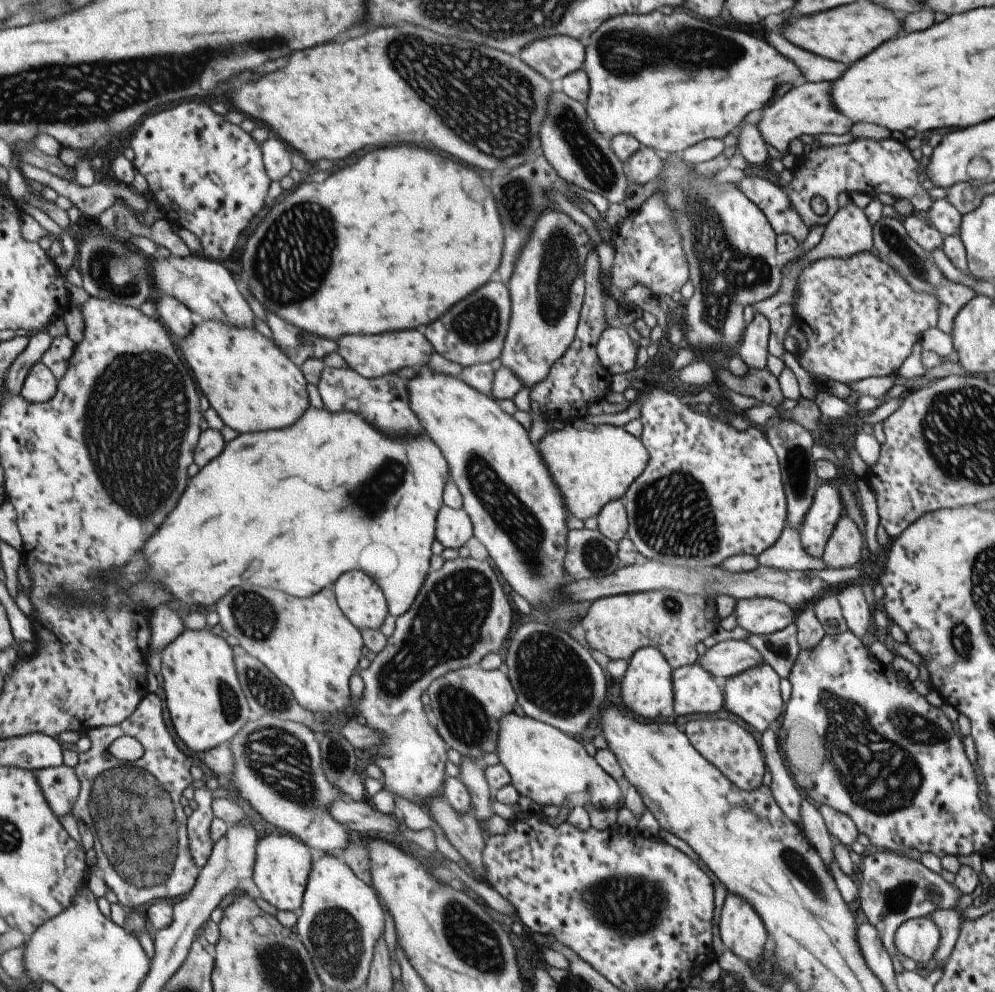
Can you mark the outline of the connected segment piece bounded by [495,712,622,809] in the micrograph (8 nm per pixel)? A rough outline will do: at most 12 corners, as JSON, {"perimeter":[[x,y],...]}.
{"perimeter":[[514,712],[495,754],[515,791],[541,807],[587,791],[620,804],[615,780],[577,740]]}

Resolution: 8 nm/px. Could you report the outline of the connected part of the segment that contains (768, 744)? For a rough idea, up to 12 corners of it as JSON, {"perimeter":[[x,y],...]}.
{"perimeter":[[766,729],[759,746],[771,773],[769,792],[799,830],[801,796]]}

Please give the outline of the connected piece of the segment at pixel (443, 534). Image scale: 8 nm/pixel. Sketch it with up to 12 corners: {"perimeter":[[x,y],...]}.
{"perimeter":[[462,509],[437,510],[434,538],[459,549],[472,536]]}

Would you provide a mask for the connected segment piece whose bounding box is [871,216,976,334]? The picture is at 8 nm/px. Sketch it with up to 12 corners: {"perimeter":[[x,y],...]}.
{"perimeter":[[902,220],[871,225],[873,248],[917,292],[935,294],[936,328],[950,334],[975,292],[939,271]]}

